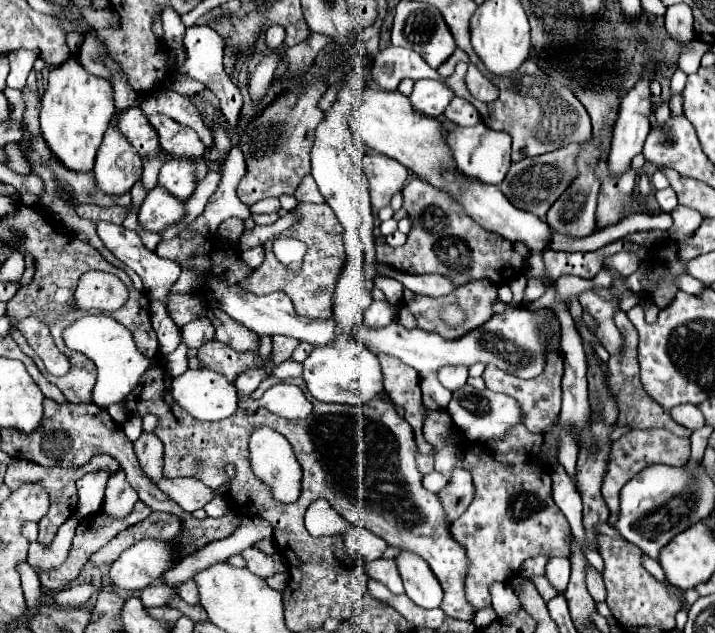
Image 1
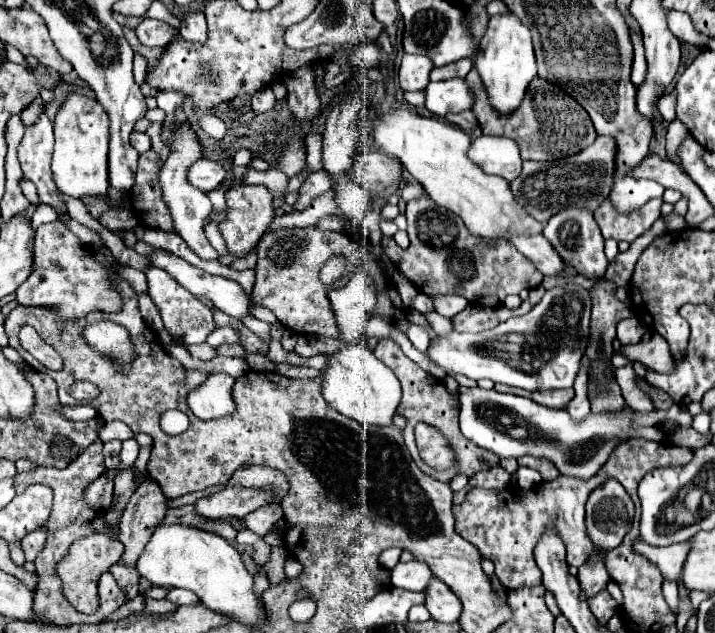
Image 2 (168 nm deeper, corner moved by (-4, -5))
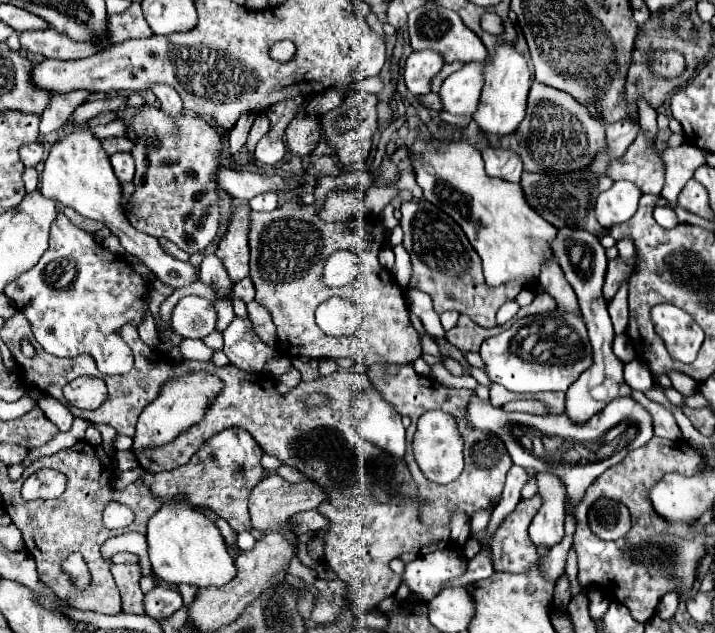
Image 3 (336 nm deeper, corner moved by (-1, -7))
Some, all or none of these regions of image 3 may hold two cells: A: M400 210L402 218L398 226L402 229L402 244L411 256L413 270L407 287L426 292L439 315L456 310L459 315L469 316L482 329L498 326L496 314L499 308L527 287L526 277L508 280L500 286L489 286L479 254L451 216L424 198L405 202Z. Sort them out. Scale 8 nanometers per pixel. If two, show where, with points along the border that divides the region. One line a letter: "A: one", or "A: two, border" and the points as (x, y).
A: one

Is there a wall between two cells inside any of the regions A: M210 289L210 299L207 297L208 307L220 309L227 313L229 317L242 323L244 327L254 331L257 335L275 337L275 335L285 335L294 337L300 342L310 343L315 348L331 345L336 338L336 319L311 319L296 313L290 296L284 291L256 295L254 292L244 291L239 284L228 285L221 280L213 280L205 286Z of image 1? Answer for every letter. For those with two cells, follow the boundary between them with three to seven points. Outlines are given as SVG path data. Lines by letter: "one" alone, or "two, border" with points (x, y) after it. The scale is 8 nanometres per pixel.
A: one

